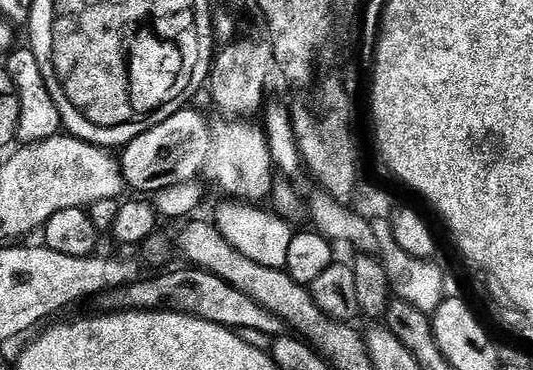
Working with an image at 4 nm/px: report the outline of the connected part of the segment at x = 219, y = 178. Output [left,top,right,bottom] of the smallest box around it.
[119,107,275,203]

